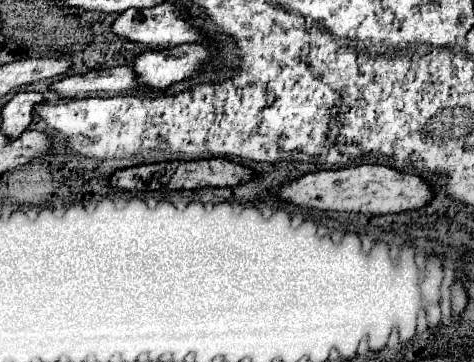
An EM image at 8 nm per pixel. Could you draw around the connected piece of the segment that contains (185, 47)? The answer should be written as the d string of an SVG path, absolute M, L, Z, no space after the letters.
M179 44L167 50L145 50L133 58L137 82L155 90L163 90L183 78L189 78L205 68L209 50L203 44Z

